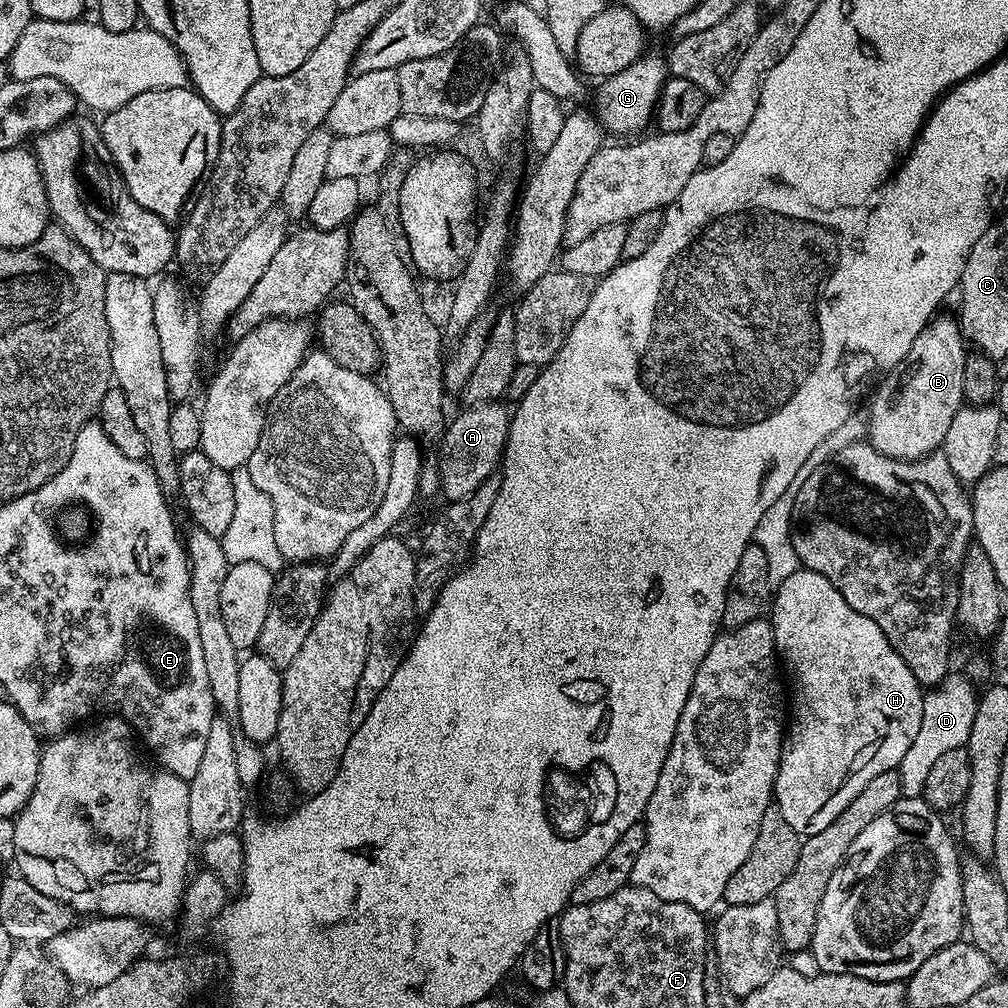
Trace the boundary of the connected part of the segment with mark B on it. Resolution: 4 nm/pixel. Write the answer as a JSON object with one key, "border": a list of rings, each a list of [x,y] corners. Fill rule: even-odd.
{"border":[[[937,314],[929,320],[918,338],[906,350],[906,358],[897,368],[883,377],[876,397],[870,402],[869,432],[867,439],[882,454],[892,460],[906,460],[915,462],[923,456],[933,455],[943,445],[946,430],[950,430],[950,422],[954,422],[954,414],[965,403],[964,399],[964,371],[968,361],[969,349],[964,349],[966,338],[960,332],[960,322],[955,315],[943,316]]]}

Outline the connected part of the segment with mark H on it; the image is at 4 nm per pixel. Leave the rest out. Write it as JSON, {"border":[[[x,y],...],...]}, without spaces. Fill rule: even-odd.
{"border":[[[800,566],[796,573],[775,585],[770,623],[776,651],[790,685],[790,719],[780,750],[774,804],[782,810],[782,818],[803,838],[830,826],[830,822],[862,794],[870,778],[898,768],[922,725],[925,693],[910,666],[906,666],[898,650],[890,646],[879,626],[866,618],[866,614],[858,614],[858,610],[838,594],[830,578],[814,570]]]}

